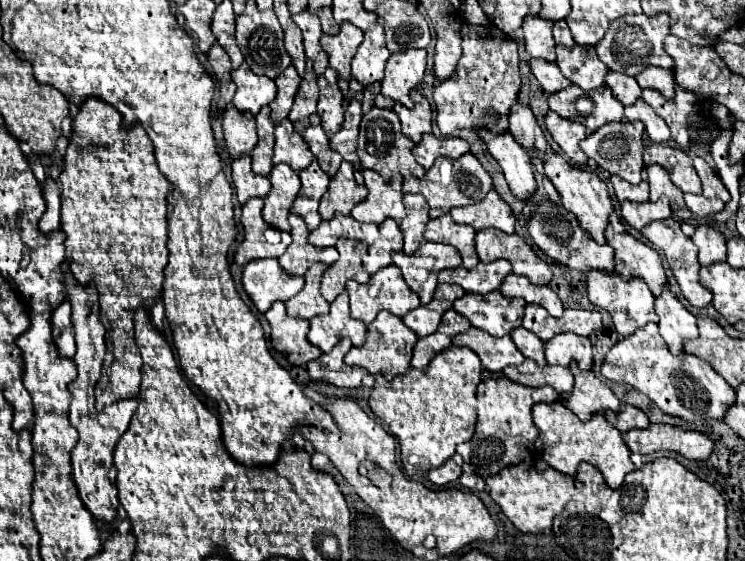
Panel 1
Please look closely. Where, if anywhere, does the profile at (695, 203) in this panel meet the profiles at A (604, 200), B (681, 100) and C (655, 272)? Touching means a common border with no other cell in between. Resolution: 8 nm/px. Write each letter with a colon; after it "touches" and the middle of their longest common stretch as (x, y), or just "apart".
A: apart
B: apart
C: apart

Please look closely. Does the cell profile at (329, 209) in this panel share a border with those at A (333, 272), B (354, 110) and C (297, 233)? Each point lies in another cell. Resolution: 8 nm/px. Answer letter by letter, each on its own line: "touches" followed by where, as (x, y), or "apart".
A: apart
B: touches (353, 172)
C: apart

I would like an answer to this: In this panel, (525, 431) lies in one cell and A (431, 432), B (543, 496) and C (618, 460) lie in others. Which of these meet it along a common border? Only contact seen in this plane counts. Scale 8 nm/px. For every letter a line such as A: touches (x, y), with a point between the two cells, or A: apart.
A: touches (472, 433)
B: touches (509, 466)
C: touches (535, 424)

